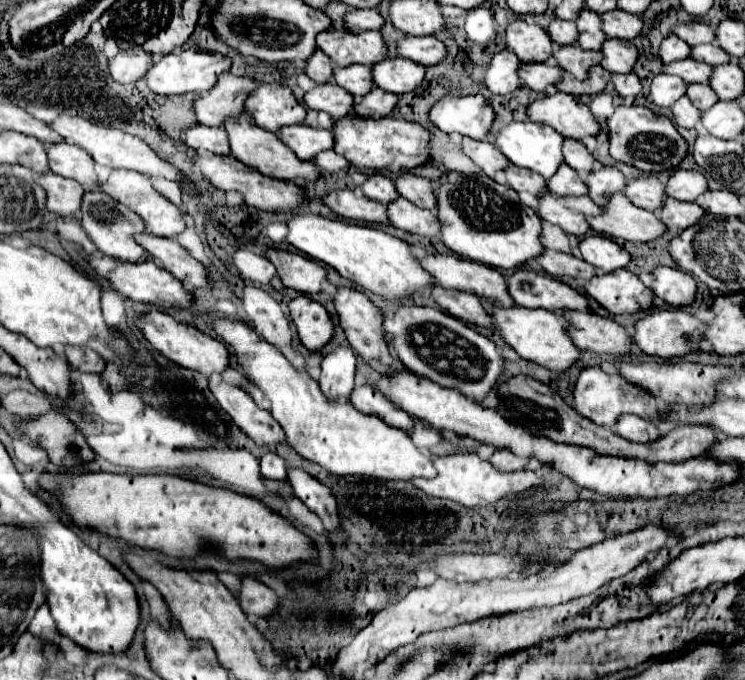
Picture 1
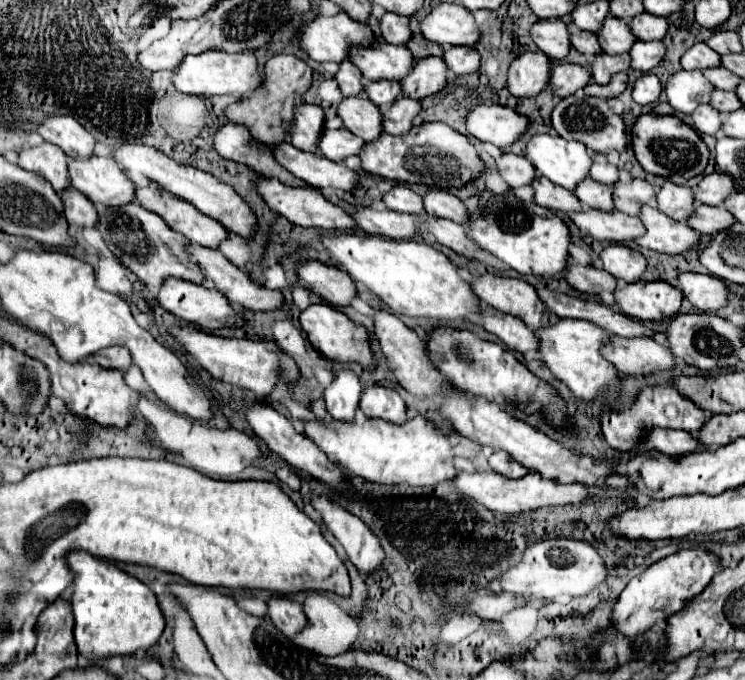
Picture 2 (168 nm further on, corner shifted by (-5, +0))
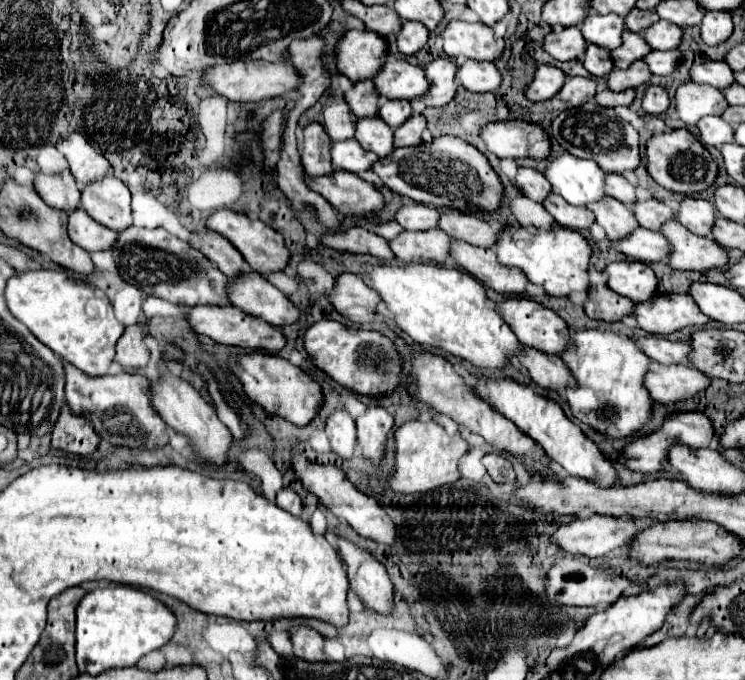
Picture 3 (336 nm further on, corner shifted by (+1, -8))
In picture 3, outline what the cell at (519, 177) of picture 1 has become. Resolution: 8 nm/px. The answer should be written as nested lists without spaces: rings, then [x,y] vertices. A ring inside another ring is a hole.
[[[554,193],[544,201],[544,207],[562,227],[568,227],[568,229],[574,229],[574,231],[590,229],[590,225],[594,223],[592,211],[588,211],[586,207],[568,205],[568,201],[564,201],[564,197],[554,195]]]

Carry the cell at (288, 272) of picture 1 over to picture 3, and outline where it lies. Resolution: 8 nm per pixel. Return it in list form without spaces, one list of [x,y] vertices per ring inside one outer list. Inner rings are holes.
[[[344,273],[336,279],[336,287],[328,293],[328,299],[338,313],[354,323],[372,323],[376,307],[382,303],[380,295],[352,273]]]

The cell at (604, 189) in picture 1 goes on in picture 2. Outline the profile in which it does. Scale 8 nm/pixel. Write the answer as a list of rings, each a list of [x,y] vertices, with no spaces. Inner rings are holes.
[[[630,179],[630,181],[616,181],[612,185],[614,209],[626,215],[638,215],[640,205],[654,199],[654,187],[644,179]]]

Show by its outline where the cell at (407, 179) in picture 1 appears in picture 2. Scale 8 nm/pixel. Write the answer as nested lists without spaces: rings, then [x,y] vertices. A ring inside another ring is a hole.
[[[430,189],[430,191],[424,193],[422,199],[424,199],[426,213],[436,215],[436,217],[444,217],[444,219],[450,219],[450,221],[458,221],[462,225],[466,223],[468,209],[450,191],[446,191],[446,189]]]

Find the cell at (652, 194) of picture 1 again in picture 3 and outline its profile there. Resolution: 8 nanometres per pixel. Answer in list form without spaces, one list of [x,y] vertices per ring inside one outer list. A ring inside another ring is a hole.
[[[686,197],[680,205],[680,211],[676,215],[676,219],[690,229],[696,235],[704,235],[710,237],[712,235],[712,225],[716,221],[716,207],[712,207],[710,201],[706,199],[694,199],[694,197]]]

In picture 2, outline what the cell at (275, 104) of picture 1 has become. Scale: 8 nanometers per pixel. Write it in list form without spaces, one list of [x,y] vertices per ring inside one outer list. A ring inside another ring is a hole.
[[[298,103],[294,105],[294,119],[286,121],[286,133],[296,149],[318,153],[316,141],[322,133],[322,125],[324,125],[324,113],[318,105]]]

